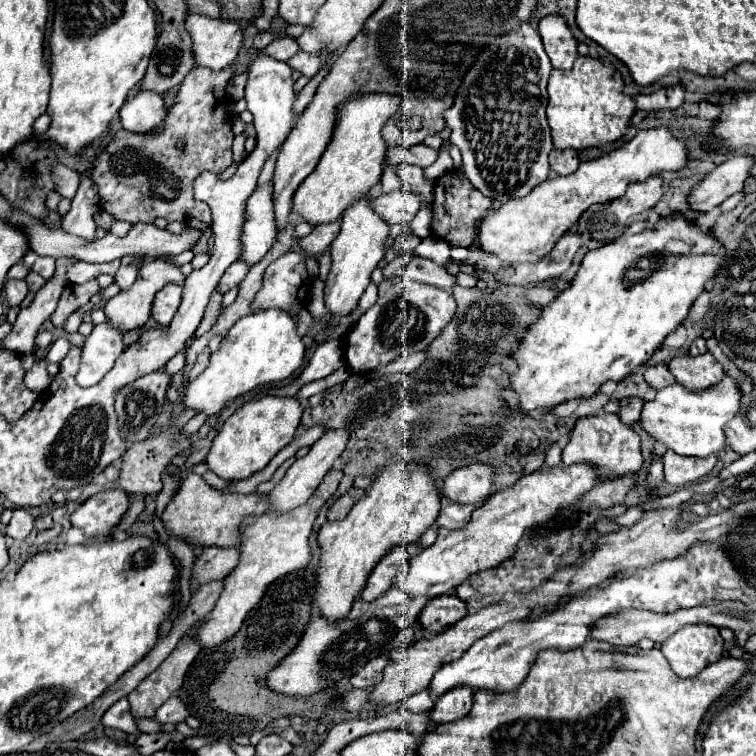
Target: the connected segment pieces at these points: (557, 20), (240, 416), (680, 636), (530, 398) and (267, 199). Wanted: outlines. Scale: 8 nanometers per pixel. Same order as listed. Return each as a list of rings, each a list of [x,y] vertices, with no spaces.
[[[549,14],[539,20],[539,34],[543,38],[545,52],[553,64],[553,68],[569,70],[577,60],[577,38],[569,30],[565,18],[561,14]]]
[[[265,396],[255,402],[245,402],[227,418],[221,432],[217,432],[205,464],[225,480],[249,478],[253,472],[265,468],[269,460],[295,438],[301,414],[303,406],[295,398]]]
[[[693,624],[677,630],[661,644],[663,656],[669,660],[673,672],[681,678],[693,678],[705,666],[723,656],[725,640],[719,628],[707,624]]]
[[[673,212],[673,214],[661,218],[661,220],[655,222],[655,224],[651,224],[651,222],[633,222],[633,224],[625,230],[625,234],[619,236],[617,240],[605,244],[603,248],[597,248],[597,250],[587,252],[585,258],[583,258],[583,262],[581,262],[581,268],[579,268],[577,276],[575,276],[573,282],[571,282],[571,286],[569,286],[567,290],[563,290],[549,306],[543,306],[541,318],[539,318],[535,324],[531,324],[531,326],[527,328],[527,334],[523,336],[521,346],[519,346],[517,352],[515,352],[515,360],[519,362],[519,372],[511,374],[511,388],[519,394],[519,406],[517,406],[517,408],[529,412],[529,410],[535,410],[535,408],[553,408],[553,406],[557,406],[557,404],[561,404],[561,402],[567,402],[567,400],[571,400],[571,398],[589,398],[589,396],[593,396],[593,394],[599,390],[599,386],[601,386],[603,382],[607,382],[607,380],[617,380],[617,382],[619,382],[619,380],[623,380],[627,374],[631,374],[633,368],[645,364],[645,362],[653,356],[653,352],[661,346],[661,342],[663,342],[673,330],[677,330],[677,326],[683,324],[683,320],[687,318],[689,308],[691,308],[691,304],[695,302],[695,298],[697,298],[701,292],[705,292],[705,284],[707,284],[709,280],[713,280],[713,278],[719,274],[719,270],[723,268],[723,256],[727,256],[727,250],[725,250],[725,246],[713,236],[713,232],[701,230],[695,222],[687,220],[681,212]]]
[[[271,182],[263,188],[257,188],[247,202],[247,218],[243,224],[243,250],[241,260],[249,266],[257,264],[275,240],[275,218],[273,218],[273,200],[271,200]]]

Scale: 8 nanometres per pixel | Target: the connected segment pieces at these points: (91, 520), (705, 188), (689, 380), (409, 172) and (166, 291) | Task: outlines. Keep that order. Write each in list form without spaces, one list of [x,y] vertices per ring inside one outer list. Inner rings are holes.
[[[117,488],[97,492],[87,498],[73,514],[71,524],[81,528],[87,538],[109,536],[111,530],[119,524],[121,516],[129,508],[129,494]]]
[[[731,156],[719,164],[711,174],[707,174],[691,192],[691,208],[699,212],[709,212],[725,202],[729,196],[743,190],[745,180],[753,170],[753,156]]]
[[[711,352],[699,356],[677,356],[669,362],[669,370],[679,384],[687,390],[703,390],[717,384],[723,378],[721,364]]]
[[[401,164],[397,166],[397,174],[401,176],[401,180],[415,192],[423,192],[429,194],[433,190],[433,184],[425,178],[423,168],[421,166],[413,166],[413,164]]]
[[[167,284],[163,290],[157,292],[157,296],[153,300],[153,318],[161,326],[171,324],[173,316],[177,314],[177,308],[181,304],[181,296],[183,296],[183,286],[179,286],[179,284]]]

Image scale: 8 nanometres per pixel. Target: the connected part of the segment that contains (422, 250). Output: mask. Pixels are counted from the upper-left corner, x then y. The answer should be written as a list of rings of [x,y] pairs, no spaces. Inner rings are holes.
[[[429,236],[429,238],[425,238],[425,240],[415,248],[415,254],[417,254],[417,256],[433,258],[433,262],[445,266],[445,264],[451,260],[451,250],[453,250],[453,246],[451,246],[447,240]]]

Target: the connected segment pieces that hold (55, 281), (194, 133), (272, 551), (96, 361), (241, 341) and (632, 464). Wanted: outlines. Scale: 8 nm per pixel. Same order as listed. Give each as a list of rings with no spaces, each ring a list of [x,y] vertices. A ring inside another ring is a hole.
[[[65,258],[57,260],[55,274],[37,290],[33,302],[27,308],[21,308],[17,322],[13,324],[11,334],[3,340],[1,348],[19,352],[19,354],[31,354],[35,352],[33,338],[39,330],[39,326],[51,316],[51,312],[57,308],[57,300],[61,298],[61,292],[67,284],[67,270],[77,264],[77,258]]]
[[[229,64],[229,68],[223,68],[223,72],[213,72],[209,68],[193,68],[189,76],[183,80],[173,106],[167,112],[167,118],[163,124],[153,128],[147,134],[133,134],[127,130],[119,130],[115,138],[109,142],[109,146],[97,156],[95,168],[93,168],[93,182],[99,188],[101,208],[109,214],[113,214],[117,220],[127,220],[131,224],[137,222],[153,222],[155,218],[165,218],[167,222],[179,220],[197,228],[207,230],[211,226],[211,212],[209,206],[203,202],[197,202],[193,198],[193,178],[197,178],[201,172],[223,172],[233,162],[233,130],[229,120],[229,98],[227,98],[227,84],[231,76],[235,74],[235,64]],[[183,140],[183,148],[177,146],[177,142]]]
[[[333,468],[325,480],[319,484],[317,492],[295,510],[277,514],[277,512],[265,512],[261,516],[247,516],[241,522],[241,534],[243,540],[239,544],[241,558],[235,570],[225,578],[225,590],[221,592],[215,608],[211,610],[211,618],[197,630],[197,640],[203,648],[217,646],[223,640],[229,640],[239,628],[241,620],[247,616],[247,612],[261,600],[265,594],[265,588],[277,580],[279,576],[289,574],[291,570],[305,568],[311,560],[311,544],[309,536],[313,532],[313,522],[321,510],[321,506],[335,494],[339,482],[341,482],[341,468]]]
[[[105,320],[103,324],[97,324],[83,344],[77,384],[79,386],[97,384],[113,368],[123,348],[125,348],[123,332],[119,328],[113,328],[109,320]]]
[[[279,308],[255,310],[235,322],[235,326],[221,340],[219,352],[211,354],[207,370],[187,384],[183,404],[191,410],[211,416],[219,412],[227,400],[241,396],[259,384],[289,378],[301,368],[303,354],[305,344],[301,342],[301,336],[297,334],[297,322],[293,316],[289,316],[289,312],[281,312]]]
[[[617,414],[579,418],[571,432],[569,444],[563,450],[563,466],[577,464],[577,462],[595,464],[601,476],[621,476],[621,474],[637,472],[643,466],[641,438],[631,426],[621,424],[621,418]]]

